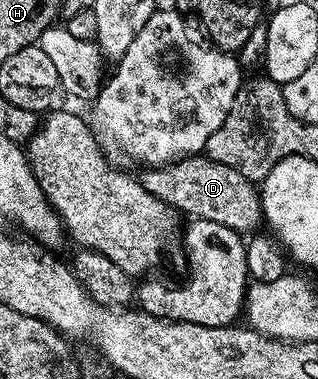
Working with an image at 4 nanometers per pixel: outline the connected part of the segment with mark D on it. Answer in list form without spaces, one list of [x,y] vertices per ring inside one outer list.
[[[201,154],[168,163],[161,169],[149,170],[141,176],[142,186],[160,200],[164,200],[183,216],[194,219],[216,221],[228,225],[228,229],[239,233],[254,231],[263,222],[260,191],[251,180],[244,178],[236,169],[217,163]]]

